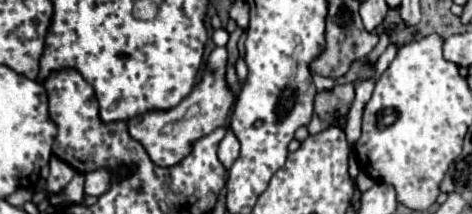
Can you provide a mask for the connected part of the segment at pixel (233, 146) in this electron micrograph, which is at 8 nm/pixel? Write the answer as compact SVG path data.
M229 129L229 133L225 135L225 139L219 145L219 161L223 163L225 169L231 169L231 165L235 163L235 157L239 157L239 141L235 141L235 133L231 133L231 129Z

